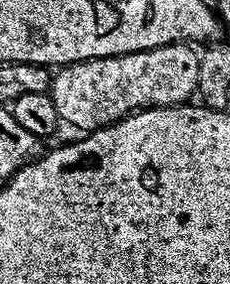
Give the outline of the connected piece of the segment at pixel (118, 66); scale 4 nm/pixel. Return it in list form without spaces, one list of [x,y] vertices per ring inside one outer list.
[[[187,43],[162,45],[149,51],[126,53],[116,57],[98,57],[88,61],[78,61],[72,65],[62,66],[52,76],[50,95],[53,107],[57,107],[57,115],[64,126],[72,125],[79,131],[104,129],[130,113],[138,113],[140,109],[156,109],[170,105],[186,105],[196,96],[199,88],[199,59],[200,54],[194,53],[192,46]]]

